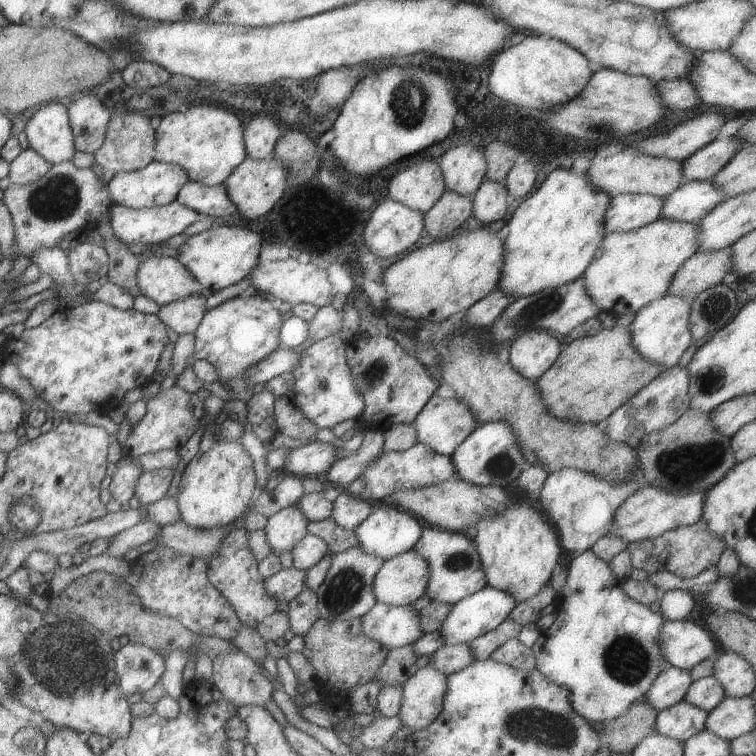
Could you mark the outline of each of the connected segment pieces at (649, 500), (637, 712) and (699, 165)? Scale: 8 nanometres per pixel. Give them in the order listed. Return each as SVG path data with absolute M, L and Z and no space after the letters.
M647 484L640 487L616 509L614 524L608 535L620 537L620 540L633 543L658 538L669 530L694 524L701 520L705 492L676 496L674 493L666 492L654 485Z
M646 701L634 702L618 718L603 723L602 744L614 754L631 755L637 744L655 730L657 712Z
M736 137L716 140L697 150L683 161L683 177L687 181L710 180L740 150L742 142Z

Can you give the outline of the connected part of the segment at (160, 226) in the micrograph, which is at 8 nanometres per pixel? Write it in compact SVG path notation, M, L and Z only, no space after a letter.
M177 200L172 201L166 206L150 207L143 209L136 209L113 204L109 210L109 221L113 228L114 234L128 246L130 244L153 244L157 245L165 240L168 240L174 235L180 235L184 229L194 222L204 220L205 215L182 206Z

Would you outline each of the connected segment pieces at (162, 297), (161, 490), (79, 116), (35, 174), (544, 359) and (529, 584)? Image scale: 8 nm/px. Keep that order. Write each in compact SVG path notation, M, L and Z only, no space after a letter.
M151 257L139 266L137 272L137 283L141 294L152 298L160 307L165 304L182 300L190 295L207 294L202 283L176 258Z
M156 469L142 471L138 479L135 494L142 505L149 505L167 496L174 476L174 469Z
M91 92L68 105L68 120L77 151L95 153L104 144L112 111Z
M32 147L23 150L9 166L12 183L25 185L42 178L52 165Z
M547 330L524 331L512 342L509 363L522 376L535 382L556 362L560 345Z
M513 504L507 507L504 505L503 512L490 519L482 519L476 523L471 533L481 558L482 568L486 575L488 587L497 588L502 592L510 593L518 603L536 596L548 584L552 578L552 570L562 554L562 548L558 544L558 535L555 528L550 526L550 521L546 519L542 510L533 508L535 504Z

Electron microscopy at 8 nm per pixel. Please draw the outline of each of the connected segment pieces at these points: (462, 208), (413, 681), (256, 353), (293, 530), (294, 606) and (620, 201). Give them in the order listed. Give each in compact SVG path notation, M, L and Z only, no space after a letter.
M444 191L439 201L424 213L425 234L432 238L448 238L473 215L473 195L462 196Z
M430 665L406 680L398 714L403 726L421 731L432 724L442 712L447 684L447 676Z
M255 293L249 298L240 298L237 296L231 299L229 296L223 303L216 308L204 313L198 328L193 332L195 334L195 358L204 359L215 366L219 372L219 382L228 385L231 388L234 399L249 401L250 390L254 385L247 382L247 372L250 367L255 366L265 356L273 353L282 344L280 340L280 329L284 321L284 316L279 310L276 310L270 303L271 298Z
M296 505L282 509L268 518L265 533L272 553L290 552L306 536L309 520Z
M305 586L304 590L289 602L287 615L295 635L308 634L320 617L316 593Z
M616 195L610 199L605 214L605 231L627 233L646 226L661 218L663 202L663 198L650 195Z

